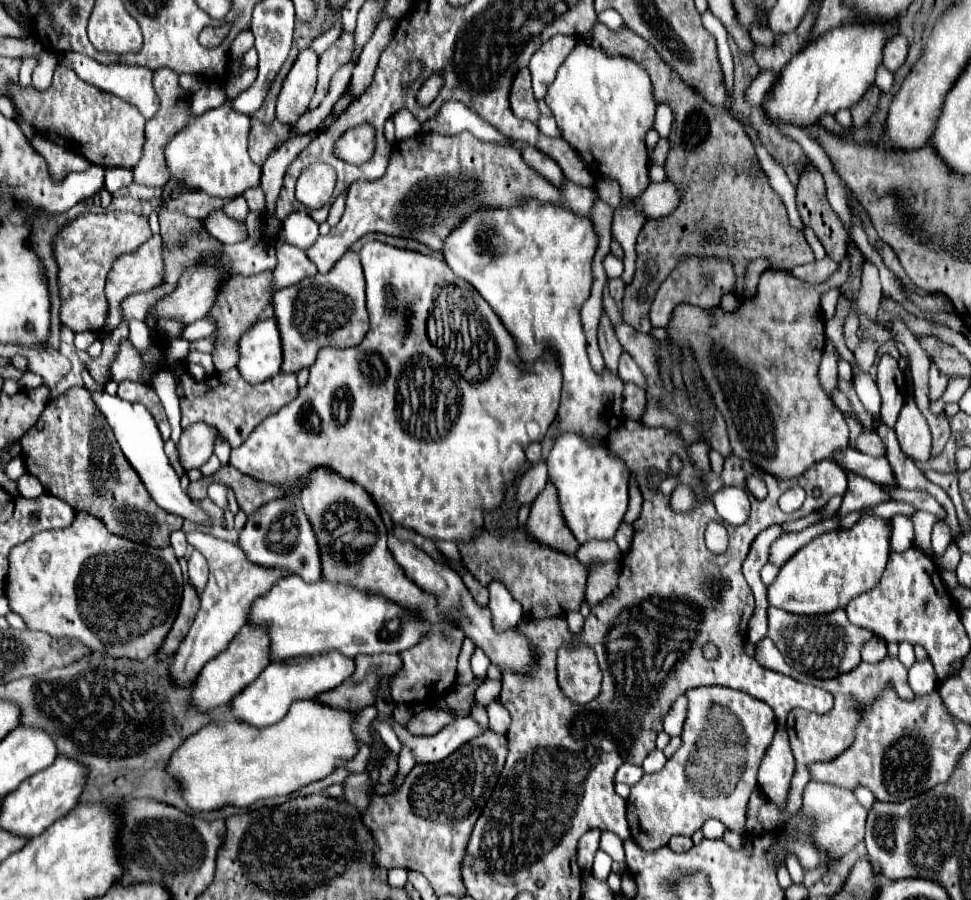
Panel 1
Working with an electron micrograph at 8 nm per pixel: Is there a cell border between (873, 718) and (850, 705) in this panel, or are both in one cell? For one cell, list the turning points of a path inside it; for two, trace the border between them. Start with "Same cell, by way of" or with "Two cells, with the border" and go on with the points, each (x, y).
Two cells, with the border (855, 740), (856, 730), (861, 724), (863, 713), (869, 707), (872, 707), (872, 704), (876, 702), (883, 692)

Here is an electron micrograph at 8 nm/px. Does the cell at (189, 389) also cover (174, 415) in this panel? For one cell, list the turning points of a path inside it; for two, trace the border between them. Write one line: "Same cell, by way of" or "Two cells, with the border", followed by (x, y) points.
Two cells, with the border (150, 381), (159, 371), (164, 369), (174, 374), (177, 384), (177, 395), (180, 399), (180, 408), (182, 409), (181, 423), (183, 429)

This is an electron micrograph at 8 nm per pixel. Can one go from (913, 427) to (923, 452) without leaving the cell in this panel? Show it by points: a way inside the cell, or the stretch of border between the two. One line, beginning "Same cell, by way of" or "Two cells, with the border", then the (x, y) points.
Same cell, by way of (924, 437)

